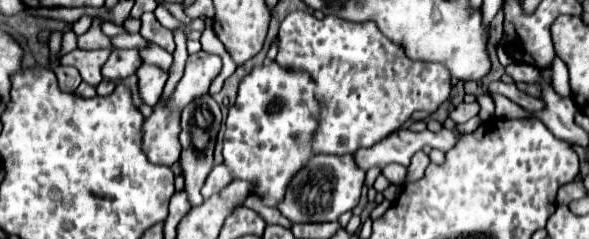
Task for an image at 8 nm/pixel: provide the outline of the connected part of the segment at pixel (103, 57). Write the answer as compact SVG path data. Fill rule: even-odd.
M72 50L68 54L64 54L60 58L60 62L64 66L76 66L76 70L80 72L82 80L90 86L98 86L102 82L102 74L100 68L102 64L108 60L110 52L80 52L80 50Z

